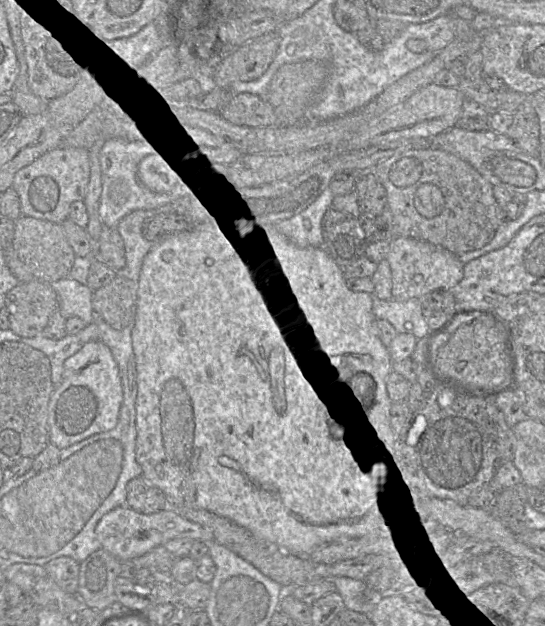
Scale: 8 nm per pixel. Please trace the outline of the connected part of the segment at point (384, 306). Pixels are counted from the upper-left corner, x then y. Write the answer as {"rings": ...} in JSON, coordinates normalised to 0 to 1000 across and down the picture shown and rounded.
{"rings":[[[684,474],[683,498],[690,510],[710,511],[730,534],[756,534],[774,542],[791,527],[776,505],[774,478],[727,481]]]}

